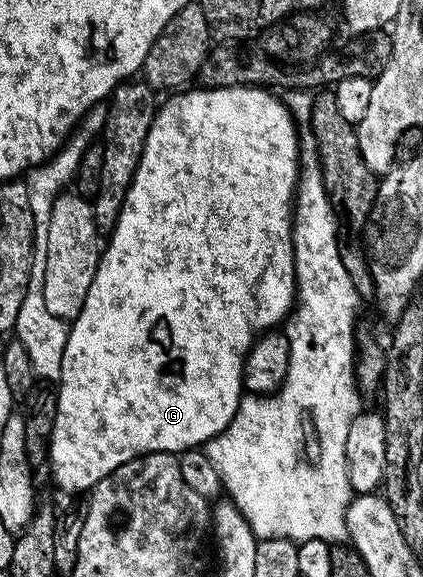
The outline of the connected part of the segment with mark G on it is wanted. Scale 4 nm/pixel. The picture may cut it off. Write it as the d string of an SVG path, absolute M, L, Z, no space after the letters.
M203 87L199 91L183 89L178 93L172 94L167 104L160 106L155 112L155 120L145 137L141 148L141 155L145 162L139 166L139 180L137 186L131 187L132 196L129 204L125 205L123 215L117 221L117 225L109 232L108 241L102 248L97 273L93 277L93 285L89 285L89 294L85 297L85 305L81 305L81 313L70 324L67 340L65 341L65 357L61 361L61 377L57 381L57 417L53 425L51 434L51 446L49 448L49 468L51 475L55 478L55 483L63 491L83 491L90 492L92 487L109 473L113 473L121 465L125 465L130 459L136 459L139 455L148 455L151 451L169 451L172 453L182 453L191 448L202 448L217 433L221 433L233 421L237 413L237 405L243 398L243 357L249 353L249 349L254 345L255 340L265 331L278 328L290 316L291 308L295 306L295 258L293 257L293 208L295 206L295 188L299 186L299 128L295 125L295 119L291 115L286 102L279 99L278 94L262 87Z

